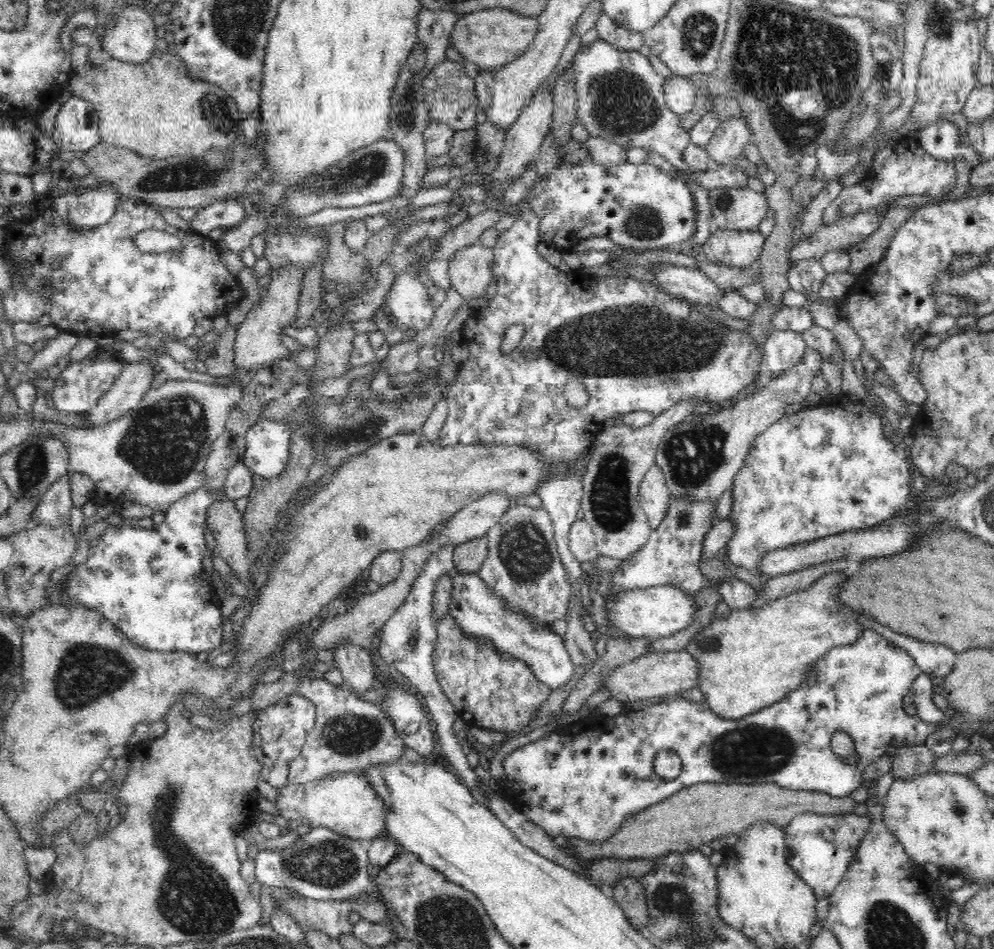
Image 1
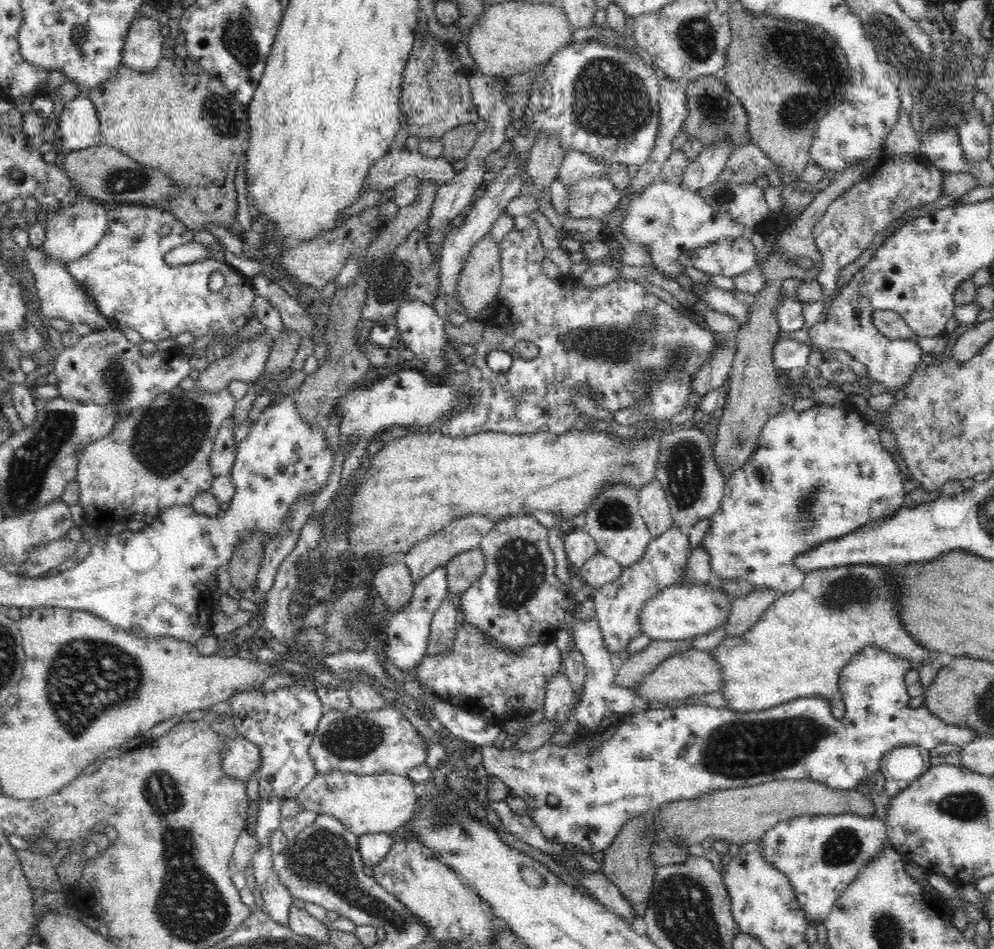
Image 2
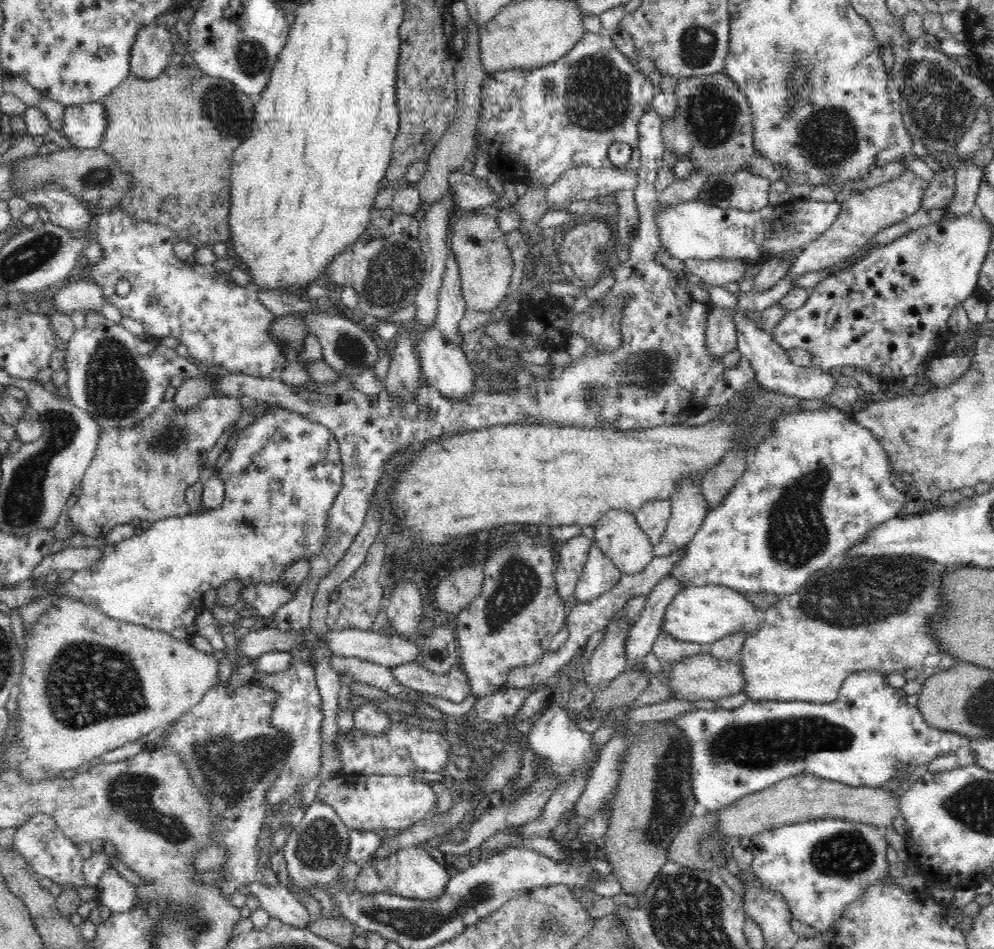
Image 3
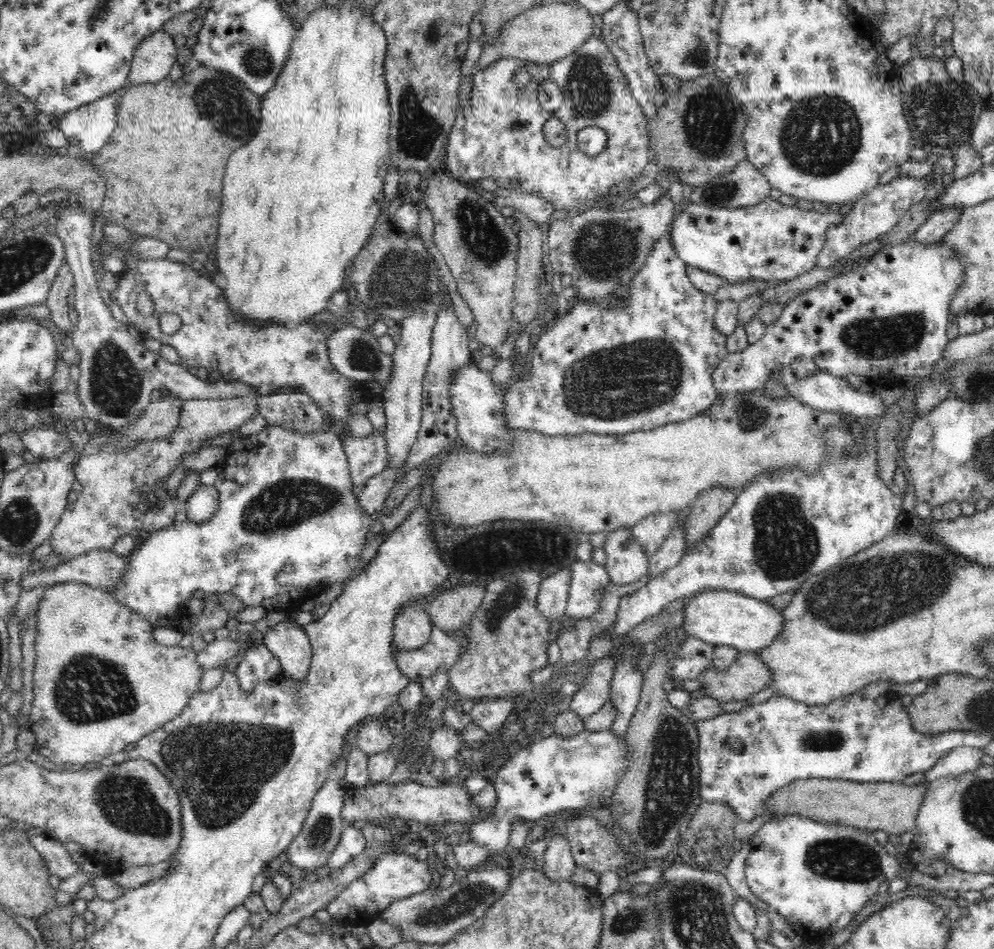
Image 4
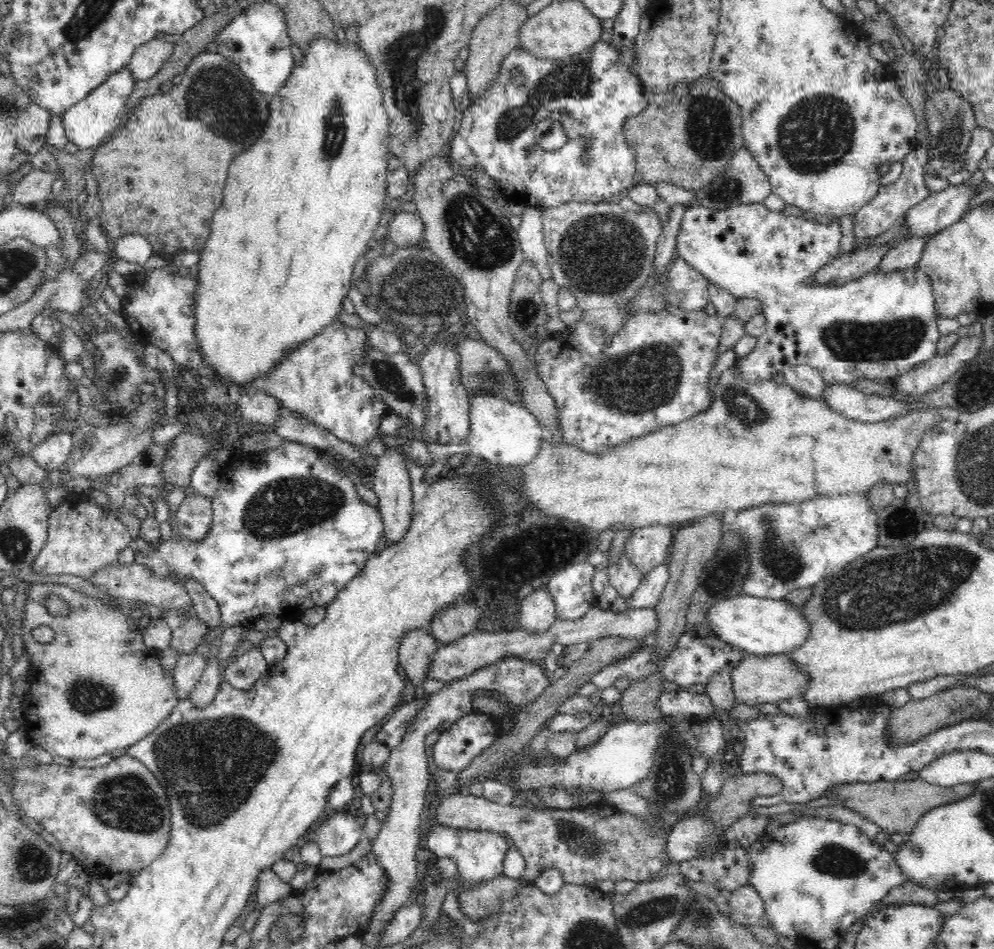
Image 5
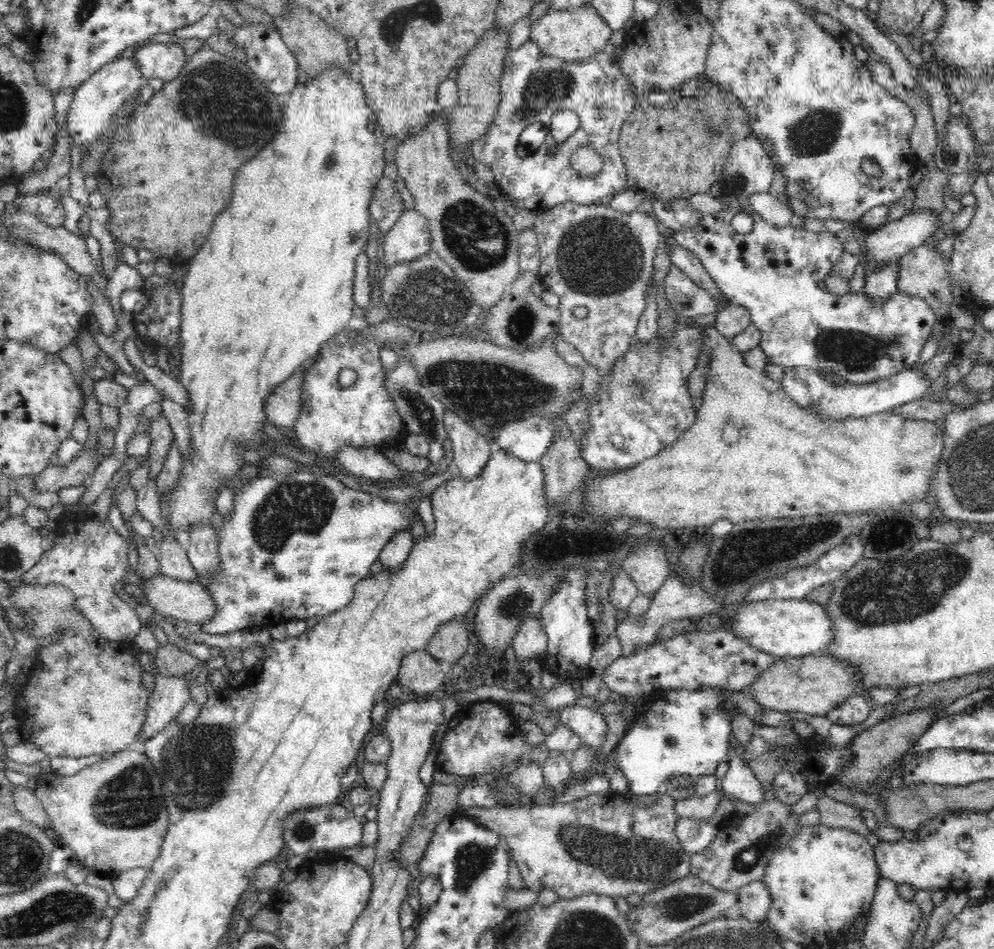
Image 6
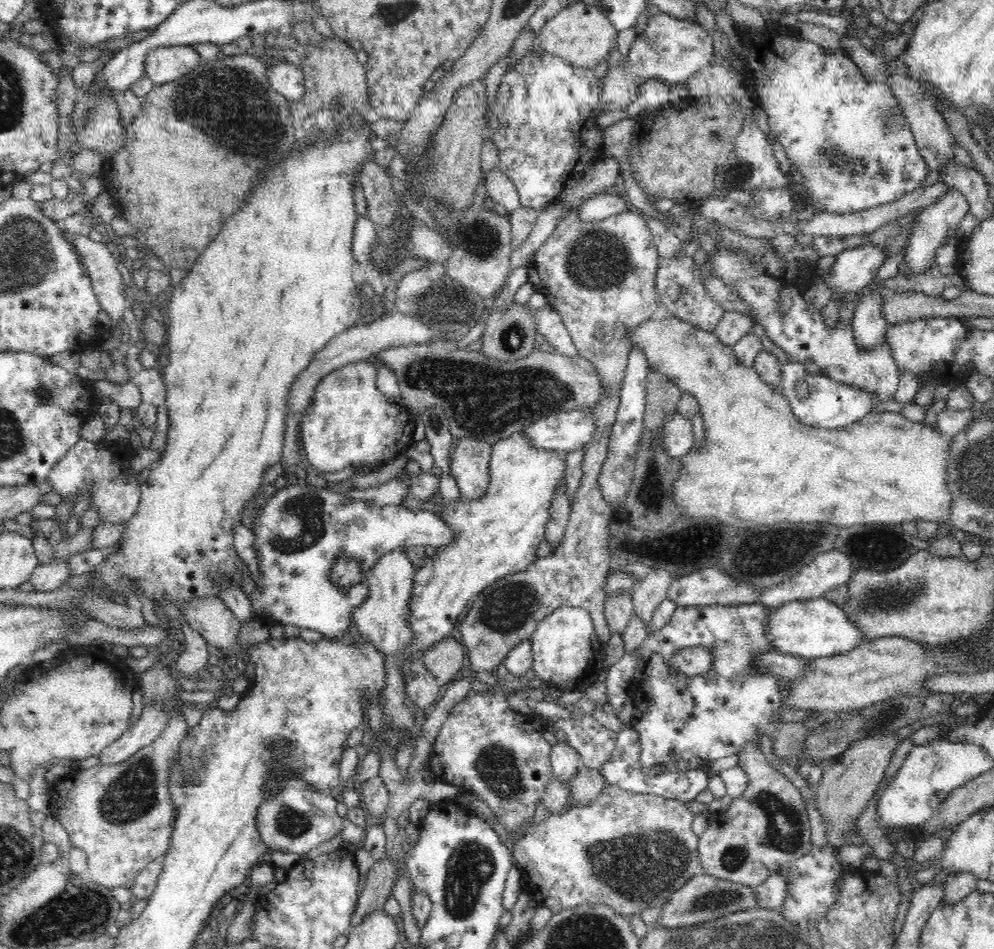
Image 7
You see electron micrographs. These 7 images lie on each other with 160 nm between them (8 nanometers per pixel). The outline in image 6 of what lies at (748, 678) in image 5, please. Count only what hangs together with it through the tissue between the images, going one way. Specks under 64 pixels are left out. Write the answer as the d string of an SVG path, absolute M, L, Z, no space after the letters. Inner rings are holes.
M820 652L803 657L779 658L751 686L752 699L761 707L778 712L806 712L826 716L833 708L844 704L852 696L868 697L859 668L849 660L840 660L830 652Z

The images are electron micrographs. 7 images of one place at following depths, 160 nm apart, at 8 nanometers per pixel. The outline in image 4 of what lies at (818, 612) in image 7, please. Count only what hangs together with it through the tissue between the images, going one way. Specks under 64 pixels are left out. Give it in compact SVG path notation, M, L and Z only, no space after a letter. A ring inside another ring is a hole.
M713 589L690 597L683 627L687 635L696 636L708 644L729 646L741 653L758 653L779 638L783 633L785 620L783 613L766 600L750 598L739 592Z

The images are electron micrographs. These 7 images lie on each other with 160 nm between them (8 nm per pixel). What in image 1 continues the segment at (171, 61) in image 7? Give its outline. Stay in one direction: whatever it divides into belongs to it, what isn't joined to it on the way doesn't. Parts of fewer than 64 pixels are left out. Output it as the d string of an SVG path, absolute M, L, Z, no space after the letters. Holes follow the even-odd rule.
M128 5L120 12L115 23L106 31L103 38L103 50L113 59L128 64L144 64L156 52L156 40L160 35L160 30L154 26L152 16L149 12L134 5Z

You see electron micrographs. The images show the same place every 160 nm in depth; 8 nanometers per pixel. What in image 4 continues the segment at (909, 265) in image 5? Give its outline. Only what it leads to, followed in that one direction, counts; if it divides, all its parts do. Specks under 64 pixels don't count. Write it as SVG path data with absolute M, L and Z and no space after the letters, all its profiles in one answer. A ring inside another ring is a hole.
M950 210L950 212L932 212L929 218L921 224L912 234L911 240L920 245L934 245L963 214L963 210Z

